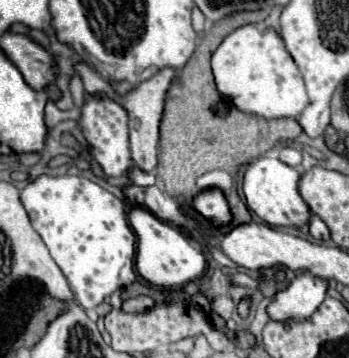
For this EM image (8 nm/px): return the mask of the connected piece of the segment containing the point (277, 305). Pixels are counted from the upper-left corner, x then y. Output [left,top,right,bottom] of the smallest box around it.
[266,273,326,321]

